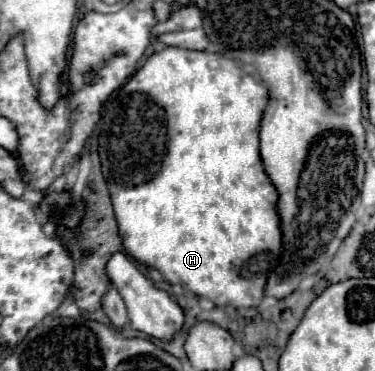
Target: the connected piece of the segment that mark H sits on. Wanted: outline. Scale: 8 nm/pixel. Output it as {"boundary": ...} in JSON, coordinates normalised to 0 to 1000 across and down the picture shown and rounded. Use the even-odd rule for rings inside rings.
{"boundary":[[[440,129],[429,140],[413,140],[392,156],[381,183],[344,210],[344,221],[317,237],[275,291],[275,323],[269,323],[269,367],[264,367],[264,420],[269,420],[269,453],[275,474],[285,485],[301,566],[312,577],[317,631],[328,642],[333,674],[371,706],[392,717],[413,717],[435,749],[451,765],[477,765],[515,787],[520,798],[541,798],[568,809],[573,825],[627,825],[627,830],[664,830],[691,825],[701,809],[701,782],[712,765],[712,733],[723,728],[723,701],[749,690],[755,674],[755,620],[749,620],[749,588],[739,571],[744,518],[723,496],[701,437],[691,415],[691,329],[701,313],[701,296],[712,286],[717,248],[712,232],[685,221],[669,199],[653,199],[621,162],[595,156],[589,146],[563,140],[515,140],[493,129]],[[701,685],[712,690],[707,706],[669,712],[669,695]]]}

